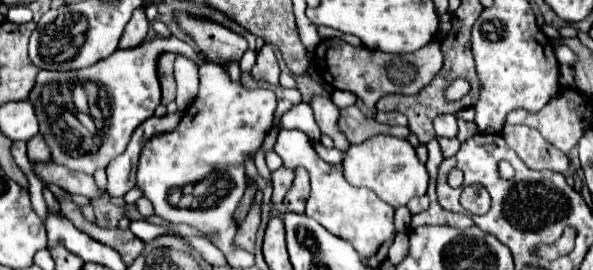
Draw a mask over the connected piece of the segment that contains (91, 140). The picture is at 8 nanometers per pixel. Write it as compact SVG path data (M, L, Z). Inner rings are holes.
M171 35L156 37L150 42L142 42L140 46L130 48L130 50L116 50L114 54L110 54L108 58L96 62L94 66L90 66L86 70L60 72L60 74L58 72L44 72L44 70L40 72L40 76L36 80L36 86L32 88L28 100L34 104L34 110L36 110L36 116L38 116L38 122L40 122L40 134L44 136L44 140L50 148L52 160L56 164L62 164L70 170L80 170L80 172L86 172L86 174L94 174L96 170L106 168L112 158L116 158L118 154L122 154L126 150L126 144L130 142L130 136L136 130L136 126L140 122L144 122L146 118L150 118L154 114L156 106L160 104L160 84L158 84L158 76L156 76L156 60L158 60L158 54L162 54L162 52L183 54L198 67L208 62L206 59L200 59L198 53L194 51L189 43L178 40L176 36ZM68 76L76 76L78 80L98 82L110 98L110 112L112 112L110 114L110 124L108 124L108 130L104 134L104 140L100 140L100 144L98 144L98 136L88 136L88 134L78 132L78 134L70 134L70 144L62 146L62 144L58 144L58 140L52 132L48 114L46 114L44 104L42 104L42 86L44 84L54 84L54 82L56 84L66 82Z

